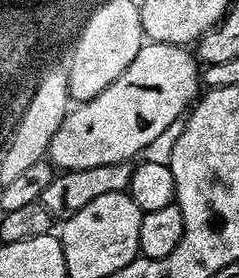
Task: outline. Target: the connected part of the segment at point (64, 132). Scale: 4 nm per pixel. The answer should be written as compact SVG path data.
M143 43L140 54L132 58L128 70L112 82L96 98L79 103L75 110L67 111L60 130L50 143L48 160L55 169L71 172L72 170L88 170L88 166L108 166L109 164L125 164L133 161L157 138L167 126L172 126L195 103L200 92L200 64L193 51L181 44Z

